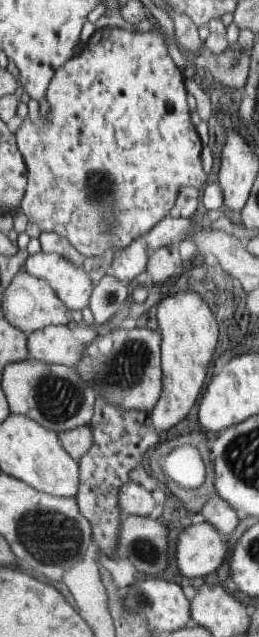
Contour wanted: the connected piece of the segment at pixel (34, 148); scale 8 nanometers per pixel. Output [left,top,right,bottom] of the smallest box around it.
[16,23,212,258]

